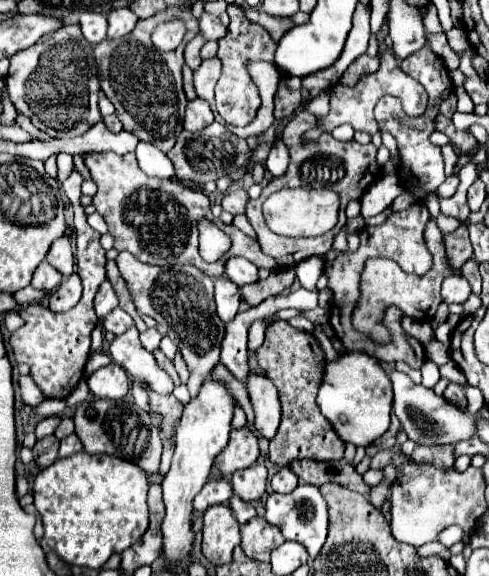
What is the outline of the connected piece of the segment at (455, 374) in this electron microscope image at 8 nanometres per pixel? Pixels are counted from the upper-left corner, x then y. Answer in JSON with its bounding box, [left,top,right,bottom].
[439,362,467,386]

